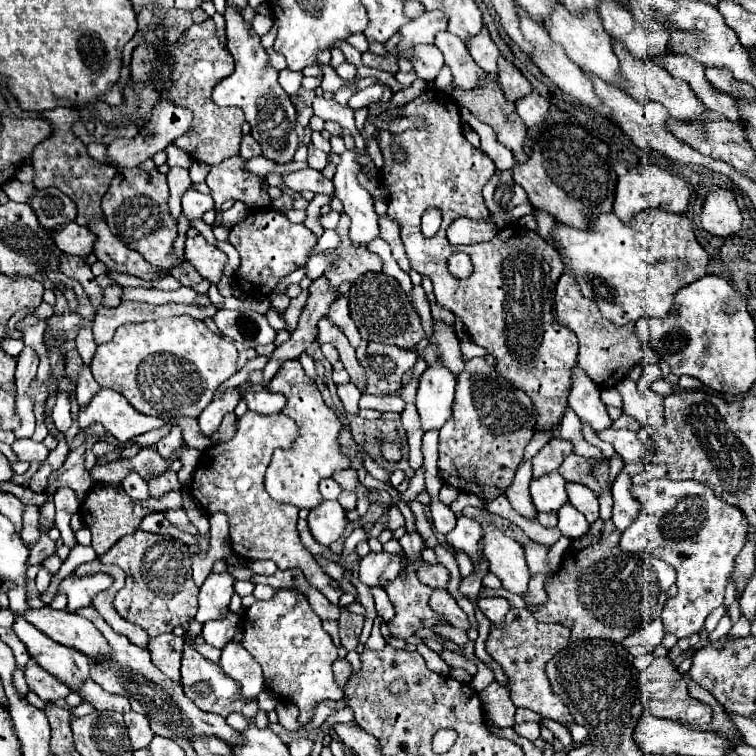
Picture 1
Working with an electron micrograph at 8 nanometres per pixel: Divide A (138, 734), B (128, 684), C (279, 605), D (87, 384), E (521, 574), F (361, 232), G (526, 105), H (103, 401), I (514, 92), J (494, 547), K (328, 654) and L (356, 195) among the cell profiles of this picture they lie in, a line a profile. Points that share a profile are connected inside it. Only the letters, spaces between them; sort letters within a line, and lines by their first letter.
A
B
C K
D
E J
F L
G
H
I

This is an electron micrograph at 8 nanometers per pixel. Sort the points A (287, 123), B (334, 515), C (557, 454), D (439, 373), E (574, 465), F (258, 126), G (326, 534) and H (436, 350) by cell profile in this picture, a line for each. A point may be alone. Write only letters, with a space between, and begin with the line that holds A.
A F
B G
C
D
E
H

